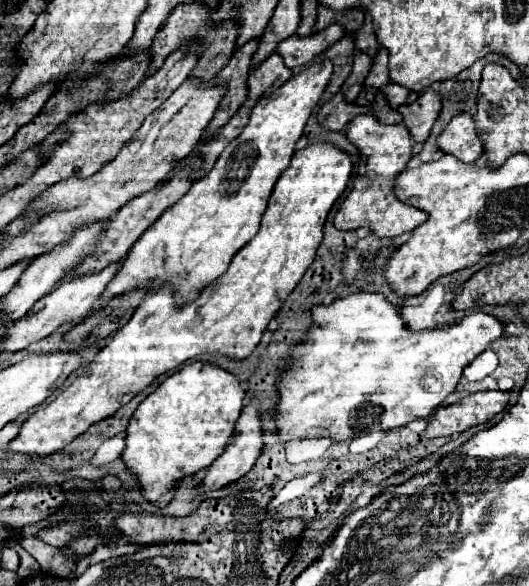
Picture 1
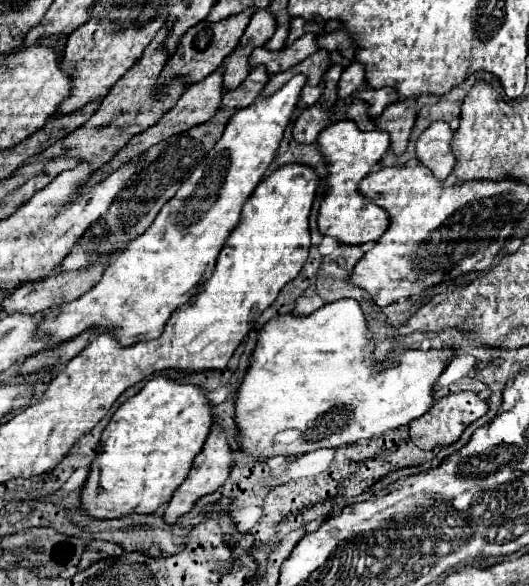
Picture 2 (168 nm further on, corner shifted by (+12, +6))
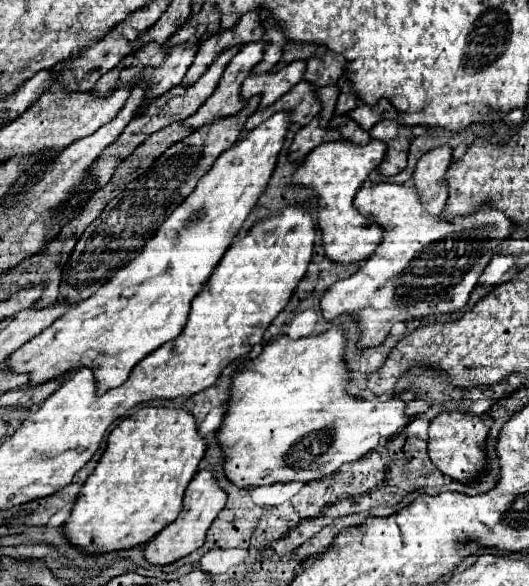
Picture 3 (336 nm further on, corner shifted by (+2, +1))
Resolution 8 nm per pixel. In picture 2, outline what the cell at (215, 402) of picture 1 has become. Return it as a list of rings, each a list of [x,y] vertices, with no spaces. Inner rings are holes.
[[[168,375],[152,377],[134,397],[124,401],[112,415],[102,433],[102,451],[92,461],[92,471],[84,483],[82,509],[98,519],[122,517],[126,513],[154,513],[162,503],[168,503],[176,487],[186,479],[192,461],[204,447],[204,441],[214,423],[214,405],[208,401],[202,387],[180,383]]]

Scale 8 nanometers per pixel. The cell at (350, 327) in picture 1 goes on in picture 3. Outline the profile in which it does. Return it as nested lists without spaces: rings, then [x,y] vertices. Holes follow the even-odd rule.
[[[332,328],[320,336],[308,336],[308,338],[298,338],[298,340],[292,340],[292,338],[278,338],[276,342],[264,346],[262,354],[258,358],[248,358],[240,364],[240,368],[234,372],[234,380],[232,380],[232,386],[230,386],[230,400],[228,400],[228,410],[226,410],[226,416],[218,428],[218,434],[216,434],[216,440],[218,440],[218,446],[222,450],[222,456],[224,456],[224,474],[226,478],[236,484],[236,486],[242,486],[242,488],[258,488],[258,486],[268,486],[268,484],[276,484],[276,482],[314,482],[326,474],[332,474],[332,472],[338,472],[342,464],[348,464],[348,462],[356,462],[360,460],[364,454],[372,452],[380,438],[384,436],[390,436],[390,434],[396,434],[400,430],[406,428],[408,424],[408,418],[406,418],[406,402],[402,398],[372,398],[372,400],[360,400],[360,398],[354,398],[348,394],[348,384],[350,384],[350,374],[346,370],[346,364],[342,362],[342,354],[344,354],[344,346],[346,346],[346,340],[344,340],[344,332],[340,328]]]

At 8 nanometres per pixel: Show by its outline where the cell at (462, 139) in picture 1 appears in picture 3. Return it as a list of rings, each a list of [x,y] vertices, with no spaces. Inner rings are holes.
[[[440,146],[430,152],[426,152],[414,170],[414,188],[420,196],[422,206],[430,216],[438,216],[442,212],[442,206],[446,204],[448,190],[444,174],[452,162],[452,148]]]

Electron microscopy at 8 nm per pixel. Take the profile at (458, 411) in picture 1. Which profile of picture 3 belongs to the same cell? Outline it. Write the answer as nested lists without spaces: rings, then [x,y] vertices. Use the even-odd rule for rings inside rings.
[[[442,412],[430,422],[430,440],[428,440],[428,456],[434,466],[462,484],[478,484],[482,478],[482,470],[486,466],[486,438],[492,426],[492,418],[472,416],[464,412]]]

